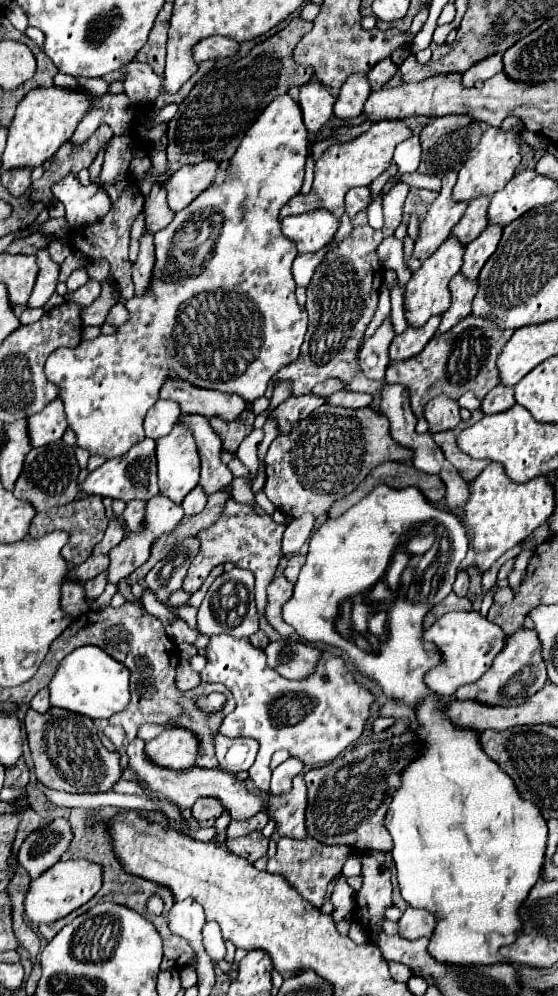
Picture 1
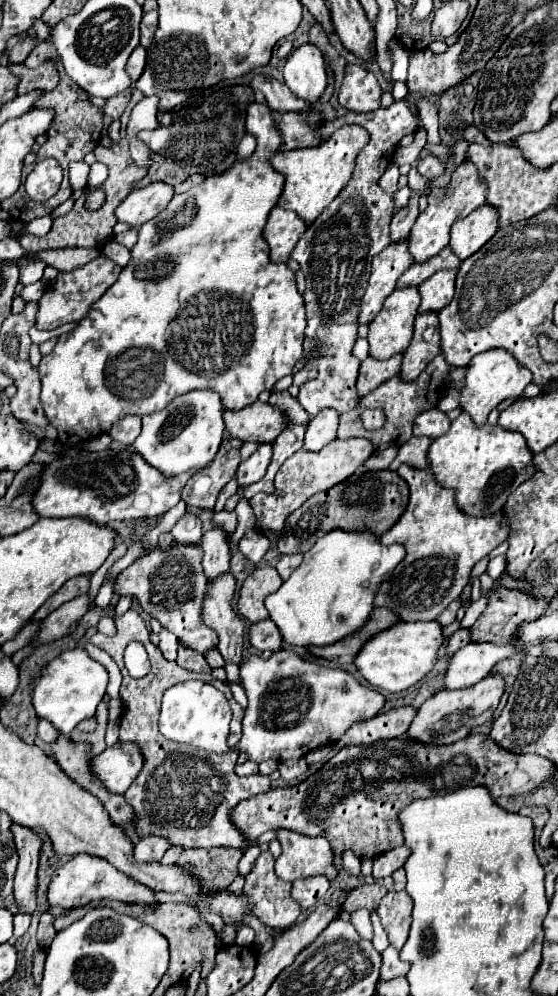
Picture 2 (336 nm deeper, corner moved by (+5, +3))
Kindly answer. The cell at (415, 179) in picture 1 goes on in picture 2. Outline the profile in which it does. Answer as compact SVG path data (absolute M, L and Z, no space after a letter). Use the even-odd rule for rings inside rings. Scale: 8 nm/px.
M418 129L414 143L408 145L408 147L400 147L400 149L396 151L396 155L394 155L396 163L400 163L400 165L404 165L404 163L414 163L414 161L418 159L418 155L422 153L424 145L426 145L426 131L424 131L424 129Z

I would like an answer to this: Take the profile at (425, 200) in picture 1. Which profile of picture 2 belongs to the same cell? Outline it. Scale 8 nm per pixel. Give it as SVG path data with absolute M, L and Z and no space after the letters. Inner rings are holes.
M428 153L428 155L422 155L422 157L418 159L416 169L418 169L418 173L420 173L422 177L432 179L432 177L440 177L440 175L444 173L444 163L442 163L438 157L434 157L434 155Z

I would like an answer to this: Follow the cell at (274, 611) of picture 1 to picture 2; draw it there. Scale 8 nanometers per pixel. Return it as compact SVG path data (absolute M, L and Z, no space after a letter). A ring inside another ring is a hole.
M258 567L254 569L242 589L240 589L240 597L238 597L238 611L240 615L244 615L250 623L268 619L268 611L264 607L264 599L266 595L278 591L278 587L282 585L282 579L278 575L278 571L274 567Z

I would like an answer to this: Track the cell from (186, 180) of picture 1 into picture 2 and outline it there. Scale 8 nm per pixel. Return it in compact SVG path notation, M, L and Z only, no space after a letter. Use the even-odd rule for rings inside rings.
M150 183L144 189L132 191L116 209L116 219L130 225L140 227L142 223L156 217L168 201L174 197L174 189L166 183Z

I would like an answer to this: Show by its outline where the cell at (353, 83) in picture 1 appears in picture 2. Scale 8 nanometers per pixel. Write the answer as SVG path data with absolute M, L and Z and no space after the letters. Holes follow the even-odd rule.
M346 65L344 81L338 91L340 107L354 113L370 113L380 107L382 89L374 73L362 65Z

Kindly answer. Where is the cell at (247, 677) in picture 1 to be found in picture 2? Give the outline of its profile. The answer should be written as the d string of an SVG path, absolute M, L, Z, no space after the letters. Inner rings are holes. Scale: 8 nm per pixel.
M280 649L270 659L262 659L256 655L244 659L244 663L240 665L240 677L248 695L248 709L242 721L242 739L238 741L238 749L246 753L248 759L254 763L262 763L266 759L300 759L316 747L332 745L352 723L366 721L378 715L384 707L384 697L378 691L360 685L348 671L320 667L316 663L300 659L296 653L286 649Z

